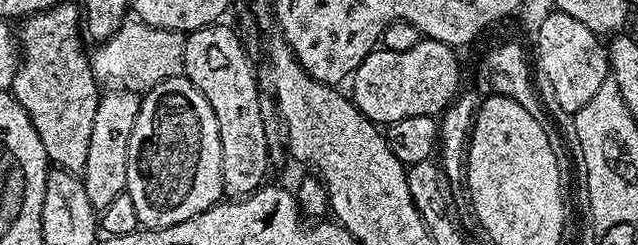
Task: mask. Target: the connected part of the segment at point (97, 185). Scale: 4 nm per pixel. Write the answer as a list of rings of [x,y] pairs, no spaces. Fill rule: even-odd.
[[[110,88],[98,99],[96,120],[92,120],[92,140],[88,143],[88,164],[82,169],[84,192],[95,210],[101,212],[126,189],[128,176],[128,140],[136,124],[140,98],[133,90]]]

